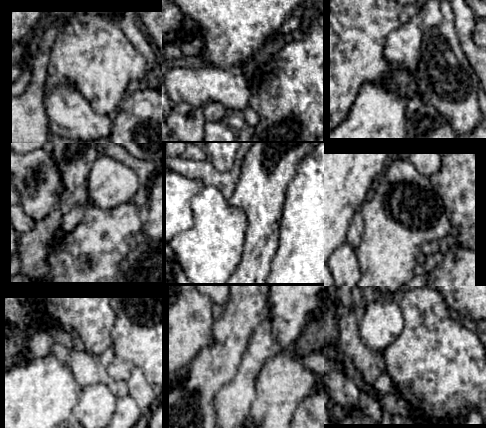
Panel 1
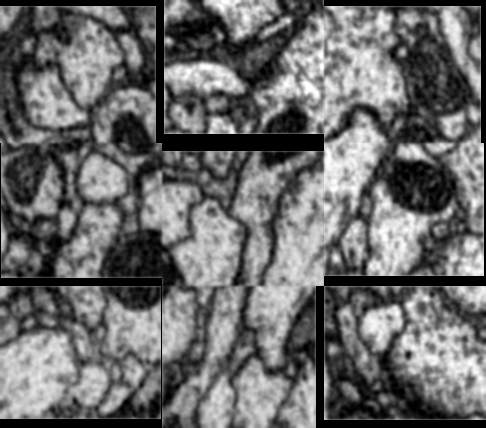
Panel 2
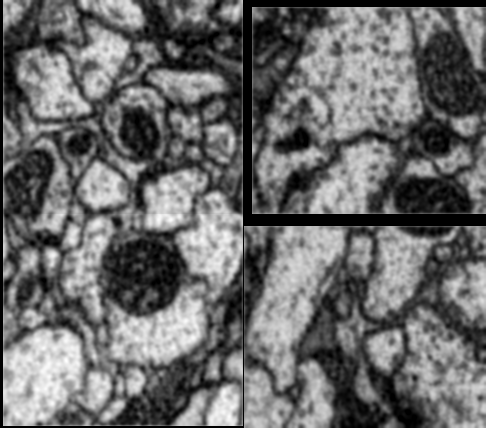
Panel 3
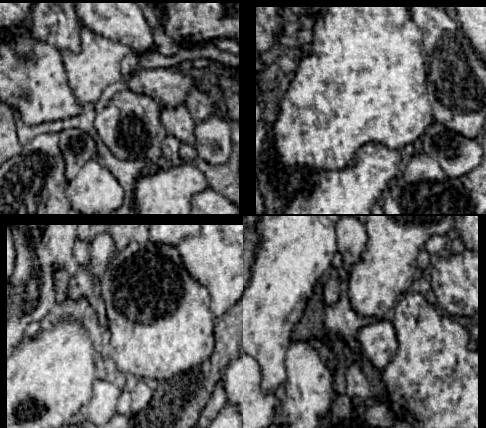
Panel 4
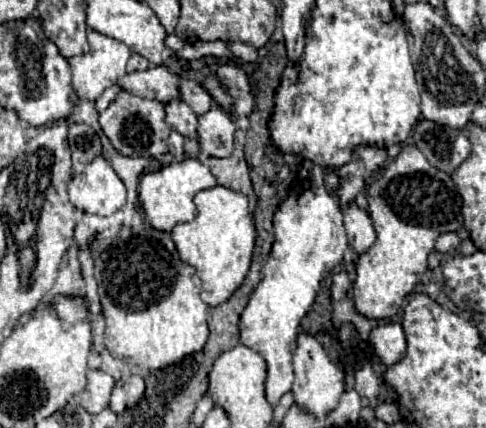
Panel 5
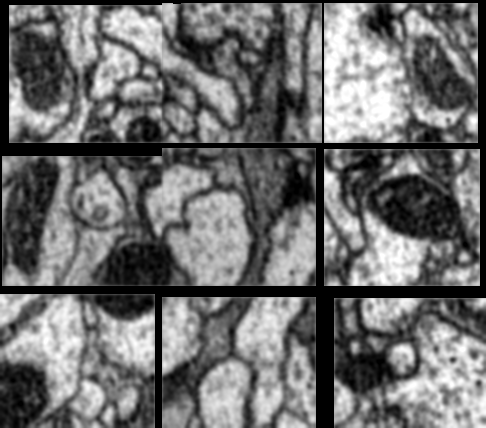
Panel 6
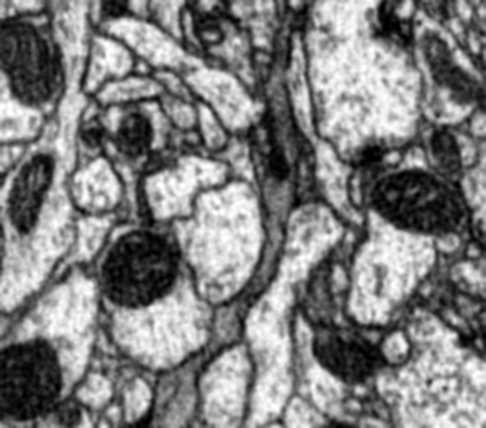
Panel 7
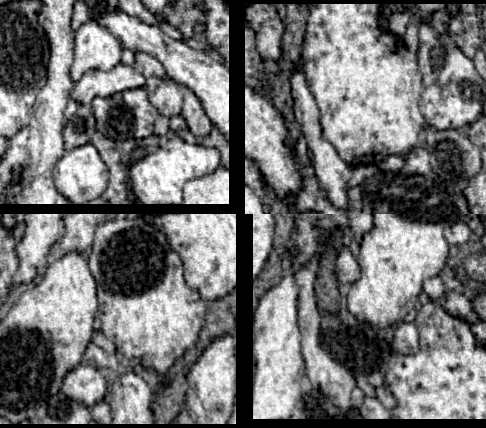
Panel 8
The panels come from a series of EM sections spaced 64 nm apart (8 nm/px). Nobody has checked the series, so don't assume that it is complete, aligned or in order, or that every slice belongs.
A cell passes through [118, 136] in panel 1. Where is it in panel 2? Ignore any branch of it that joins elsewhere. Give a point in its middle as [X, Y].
[126, 126]

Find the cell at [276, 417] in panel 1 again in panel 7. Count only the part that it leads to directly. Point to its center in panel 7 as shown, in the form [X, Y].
[224, 387]

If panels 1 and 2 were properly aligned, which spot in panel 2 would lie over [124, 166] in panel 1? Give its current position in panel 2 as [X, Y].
[115, 162]

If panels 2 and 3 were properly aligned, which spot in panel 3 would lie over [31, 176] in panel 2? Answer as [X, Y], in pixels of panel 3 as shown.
[32, 184]

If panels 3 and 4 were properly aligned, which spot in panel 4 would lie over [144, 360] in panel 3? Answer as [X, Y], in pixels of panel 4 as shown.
[149, 373]

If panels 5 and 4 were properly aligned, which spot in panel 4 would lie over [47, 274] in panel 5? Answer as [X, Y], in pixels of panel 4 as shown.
[54, 284]

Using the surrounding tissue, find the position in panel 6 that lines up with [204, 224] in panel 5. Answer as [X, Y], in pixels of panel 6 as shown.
[196, 229]

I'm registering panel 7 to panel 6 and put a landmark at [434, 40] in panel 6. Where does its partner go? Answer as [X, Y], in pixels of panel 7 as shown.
[442, 38]

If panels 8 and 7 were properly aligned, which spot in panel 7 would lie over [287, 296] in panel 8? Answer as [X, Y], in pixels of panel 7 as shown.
[278, 305]

